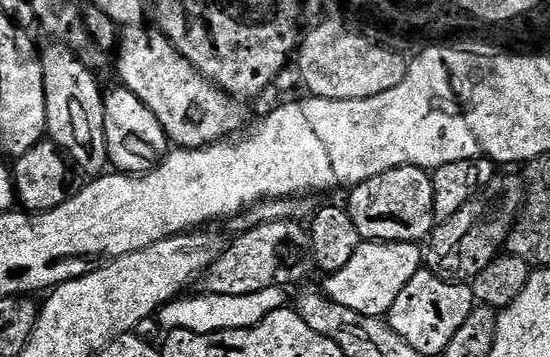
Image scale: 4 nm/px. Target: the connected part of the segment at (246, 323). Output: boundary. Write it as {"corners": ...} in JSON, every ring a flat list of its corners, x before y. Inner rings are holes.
{"corners":[[280,287,259,289,259,293,246,295,217,296,193,293,190,299,177,297,166,303,158,310,155,318,166,332,190,331,196,335,206,335,236,327,253,327,259,321,263,321,263,317,286,306,285,294,286,292]]}

